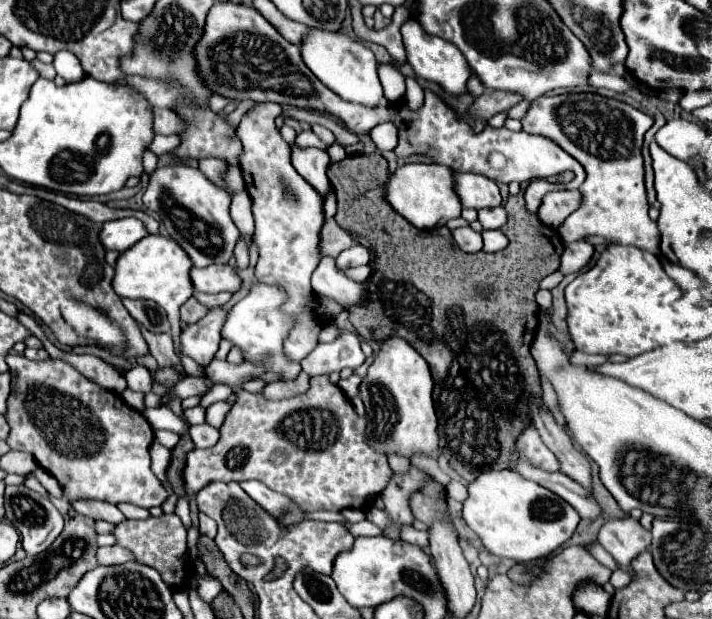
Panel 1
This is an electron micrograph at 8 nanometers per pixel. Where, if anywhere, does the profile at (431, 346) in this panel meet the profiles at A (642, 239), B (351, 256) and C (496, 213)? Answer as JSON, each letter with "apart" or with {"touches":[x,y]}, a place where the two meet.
{"A":{"touches":[561,237]},"B":{"touches":[367,249]},"C":{"touches":[507,217]}}

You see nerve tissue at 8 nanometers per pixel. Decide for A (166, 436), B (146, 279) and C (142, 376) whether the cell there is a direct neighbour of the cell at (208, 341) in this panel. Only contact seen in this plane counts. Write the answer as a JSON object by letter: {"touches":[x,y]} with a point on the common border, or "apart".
{"A":"apart","B":{"touches":[184,354]},"C":"apart"}

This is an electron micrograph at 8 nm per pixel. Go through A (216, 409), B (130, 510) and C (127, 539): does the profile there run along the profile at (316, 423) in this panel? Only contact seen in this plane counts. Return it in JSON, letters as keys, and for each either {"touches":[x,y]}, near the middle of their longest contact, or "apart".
{"A":{"touches":[225,416]},"B":"apart","C":{"touches":[181,519]}}

